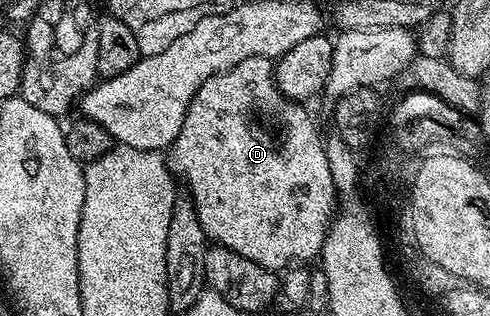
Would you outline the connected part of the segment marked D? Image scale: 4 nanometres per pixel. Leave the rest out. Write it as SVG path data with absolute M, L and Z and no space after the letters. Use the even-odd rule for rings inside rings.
M253 56L249 60L241 60L228 70L222 70L220 74L215 74L193 96L189 108L185 112L183 127L174 142L166 151L167 166L171 169L172 175L180 183L187 185L186 193L189 195L191 203L195 205L197 216L201 220L201 228L205 236L216 246L224 246L237 256L245 256L245 260L253 260L253 264L261 264L261 268L272 272L283 272L294 267L295 262L311 262L320 257L323 253L323 245L327 239L327 229L331 227L331 219L337 213L337 195L333 184L333 172L329 172L329 156L325 145L324 135L319 135L319 130L315 127L315 122L311 119L311 114L307 111L306 105L300 104L286 98L279 86L275 82L275 62L269 58Z

